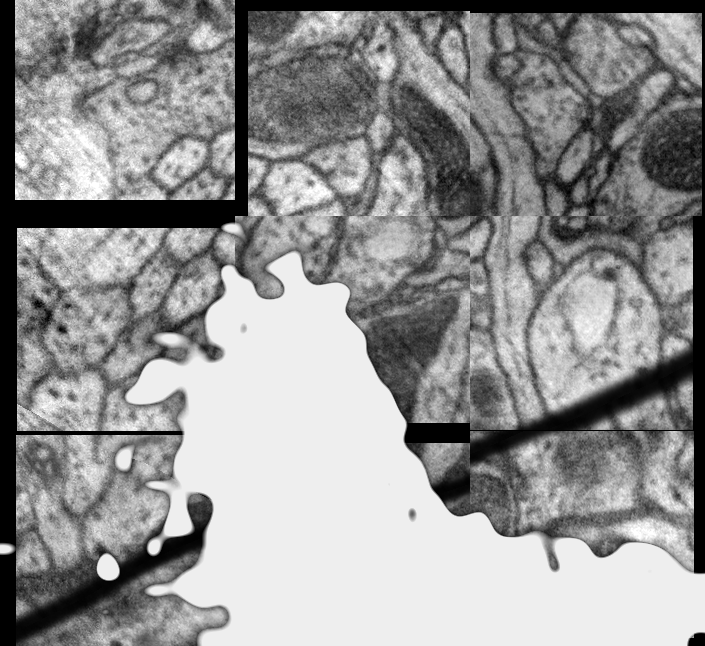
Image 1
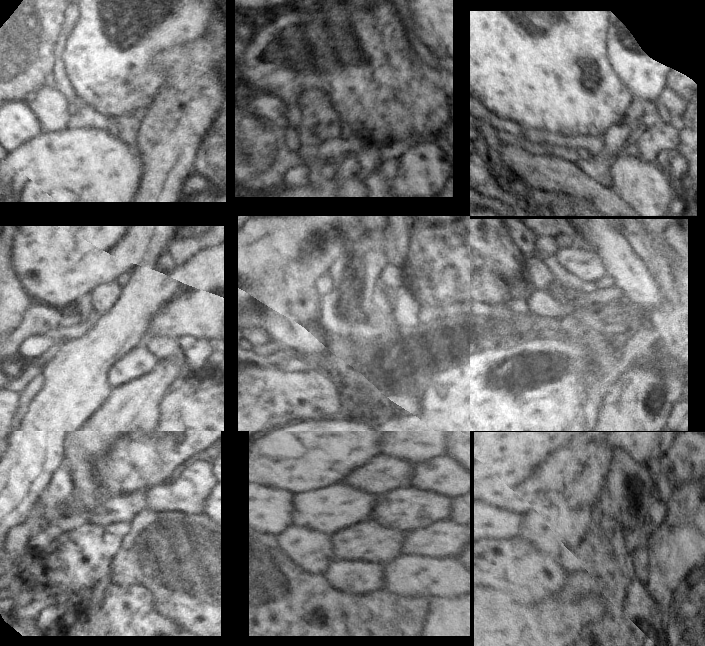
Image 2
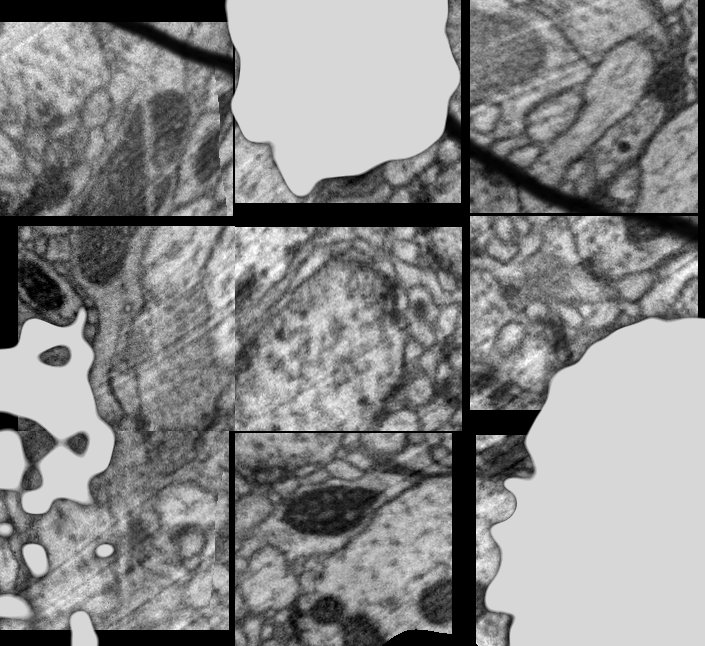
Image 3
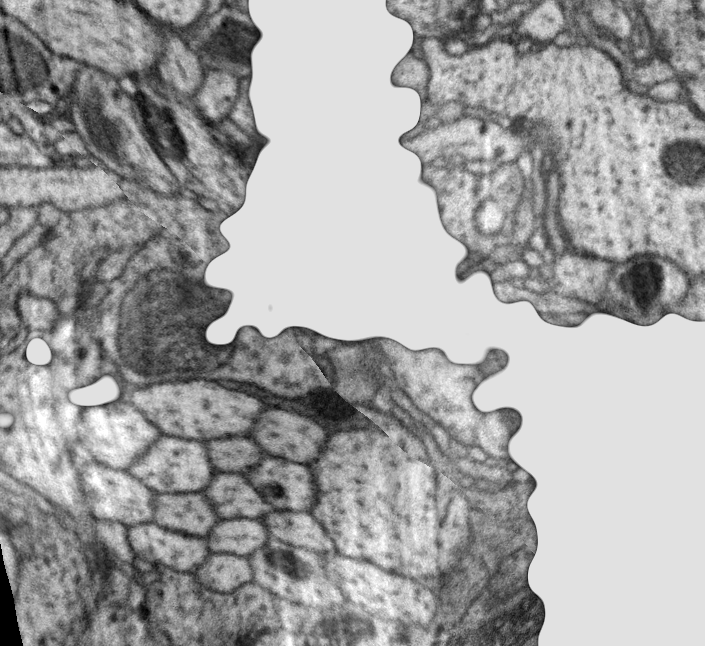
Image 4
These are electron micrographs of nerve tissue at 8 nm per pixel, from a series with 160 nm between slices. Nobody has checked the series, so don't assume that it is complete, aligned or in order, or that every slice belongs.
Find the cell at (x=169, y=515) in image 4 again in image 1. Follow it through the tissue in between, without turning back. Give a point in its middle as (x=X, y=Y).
(x=193, y=234)

